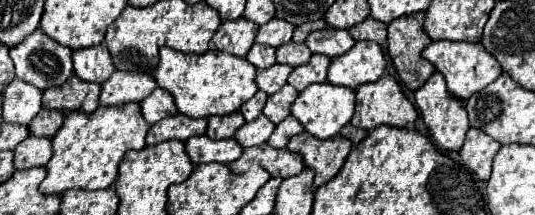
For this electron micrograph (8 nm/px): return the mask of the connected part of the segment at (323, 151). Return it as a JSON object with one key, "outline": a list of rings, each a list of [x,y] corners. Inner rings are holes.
{"outline":[[[304,131],[294,135],[286,147],[304,157],[306,167],[316,173],[314,187],[320,187],[342,169],[348,153],[352,151],[352,141],[342,135],[330,139],[316,139]]]}

